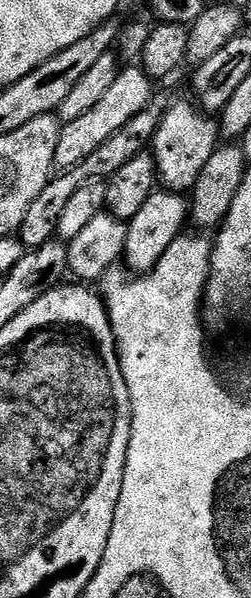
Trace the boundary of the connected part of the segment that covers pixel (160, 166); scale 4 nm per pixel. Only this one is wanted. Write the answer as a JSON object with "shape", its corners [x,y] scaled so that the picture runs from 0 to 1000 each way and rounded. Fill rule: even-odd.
{"shape":[[[769,171],[757,172],[693,172],[677,181],[665,177],[606,234],[606,268],[625,298],[649,314],[697,323],[737,321],[781,309],[797,283],[813,283],[829,263],[845,263],[876,232],[865,204]]]}

